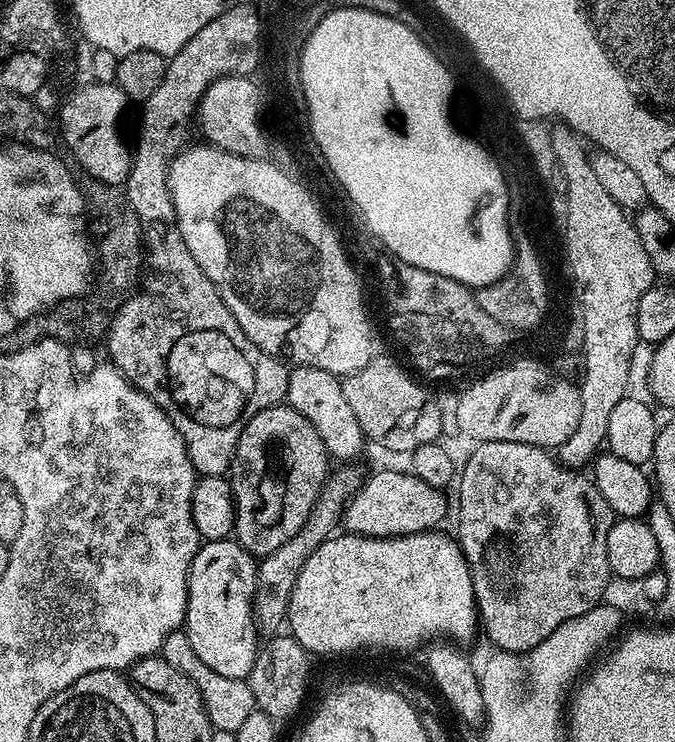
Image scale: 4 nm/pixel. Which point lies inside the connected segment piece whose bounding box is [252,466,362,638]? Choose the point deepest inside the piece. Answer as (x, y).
(276, 572)

